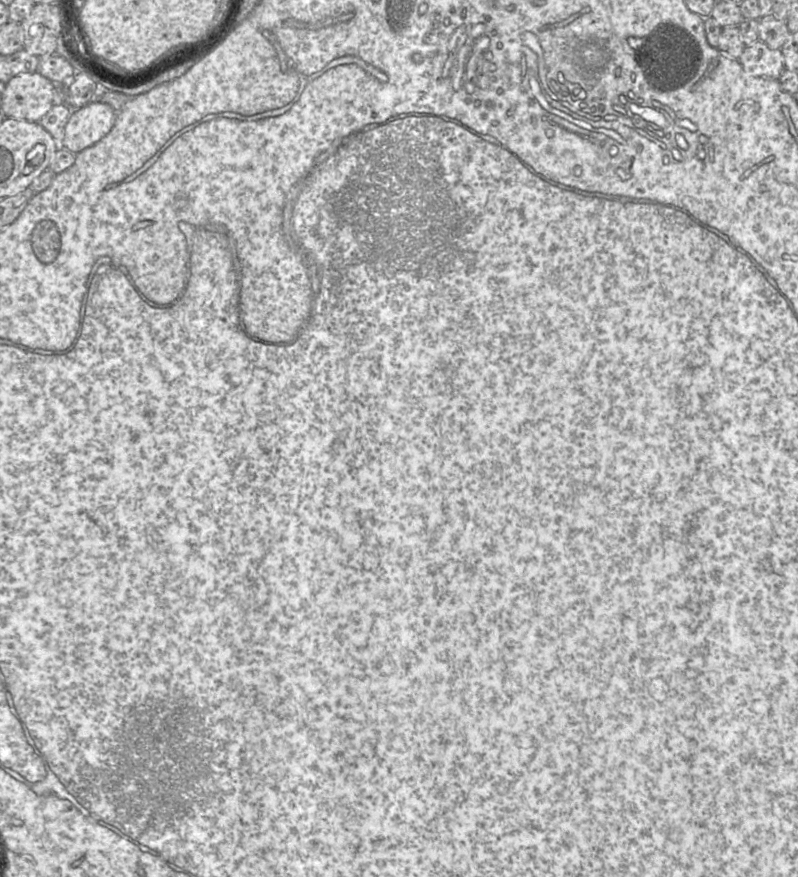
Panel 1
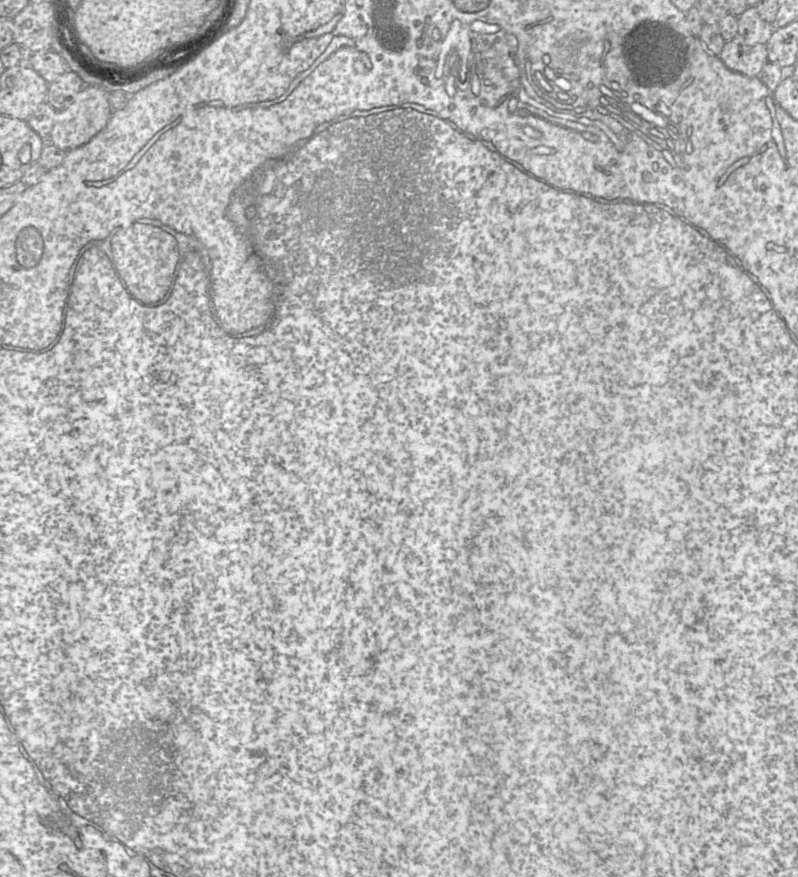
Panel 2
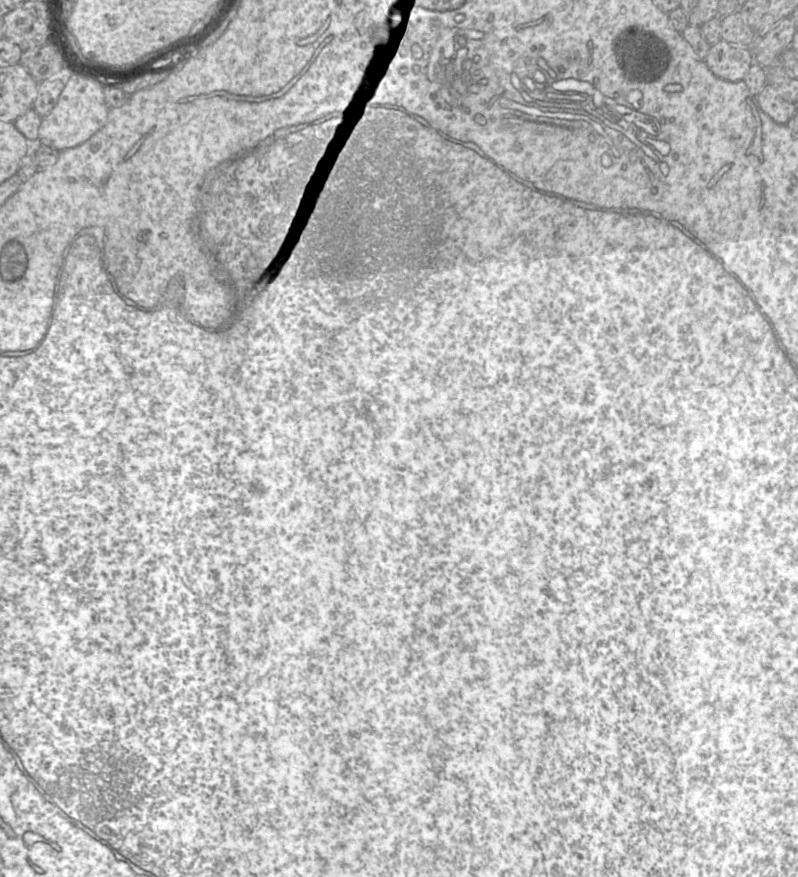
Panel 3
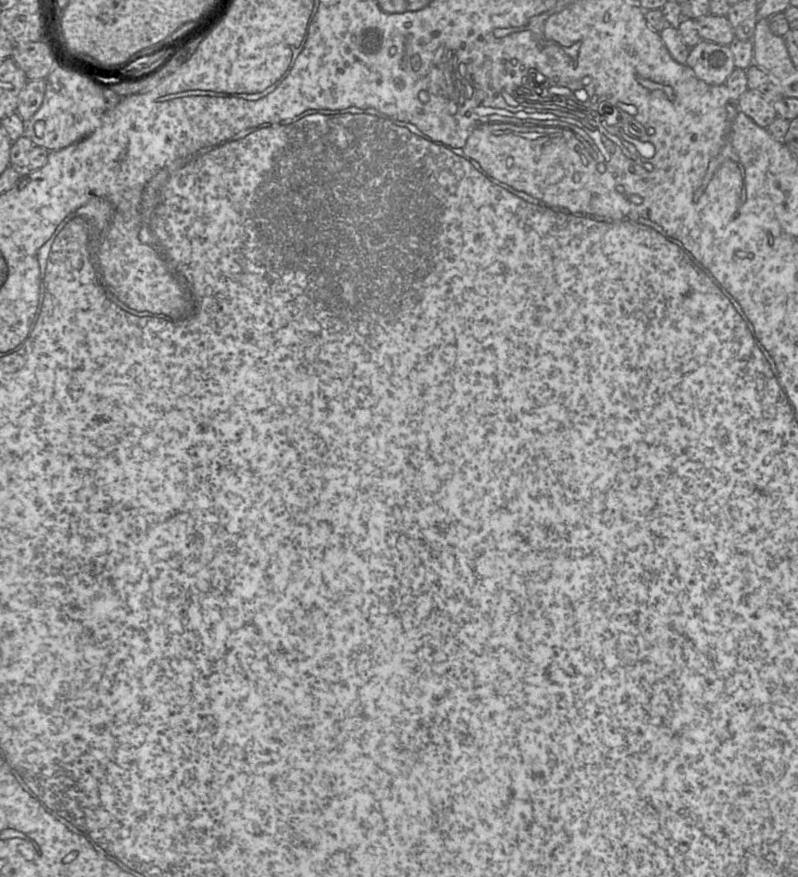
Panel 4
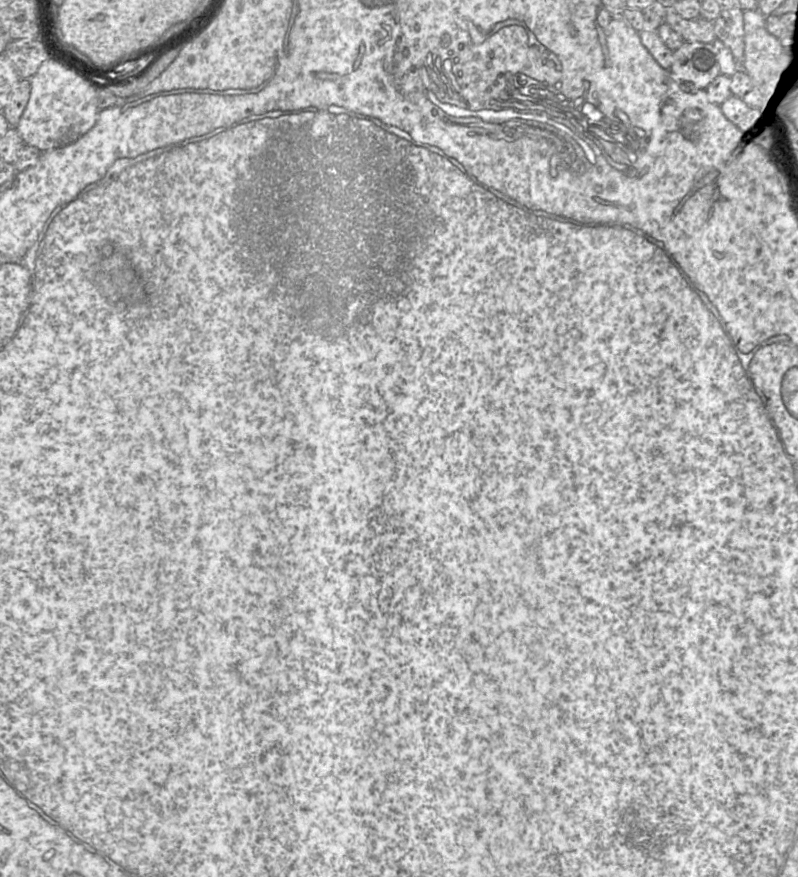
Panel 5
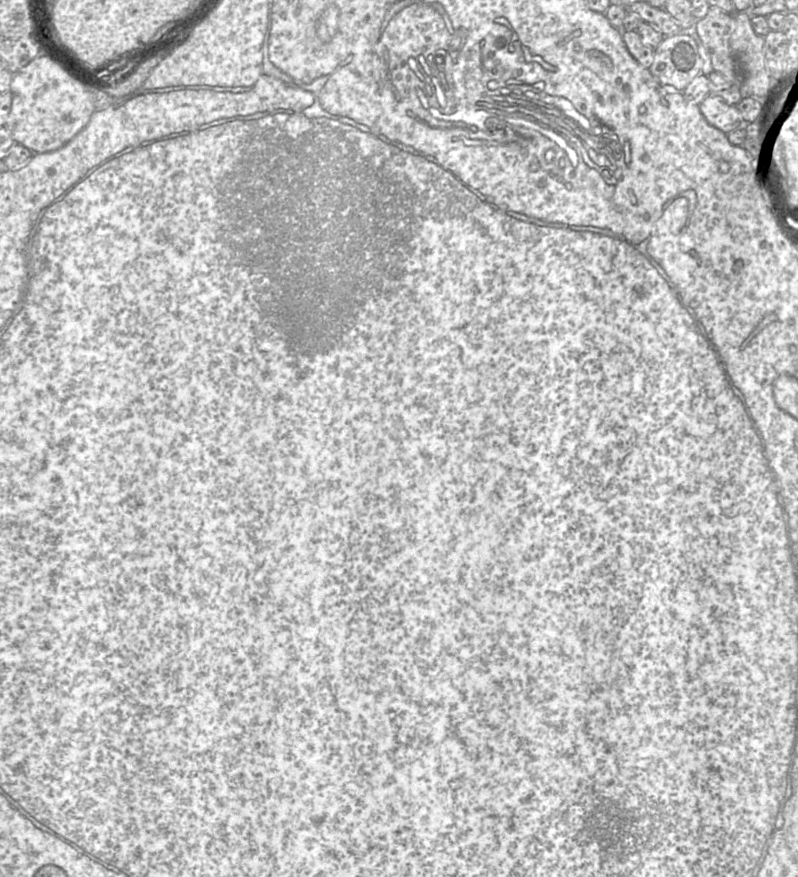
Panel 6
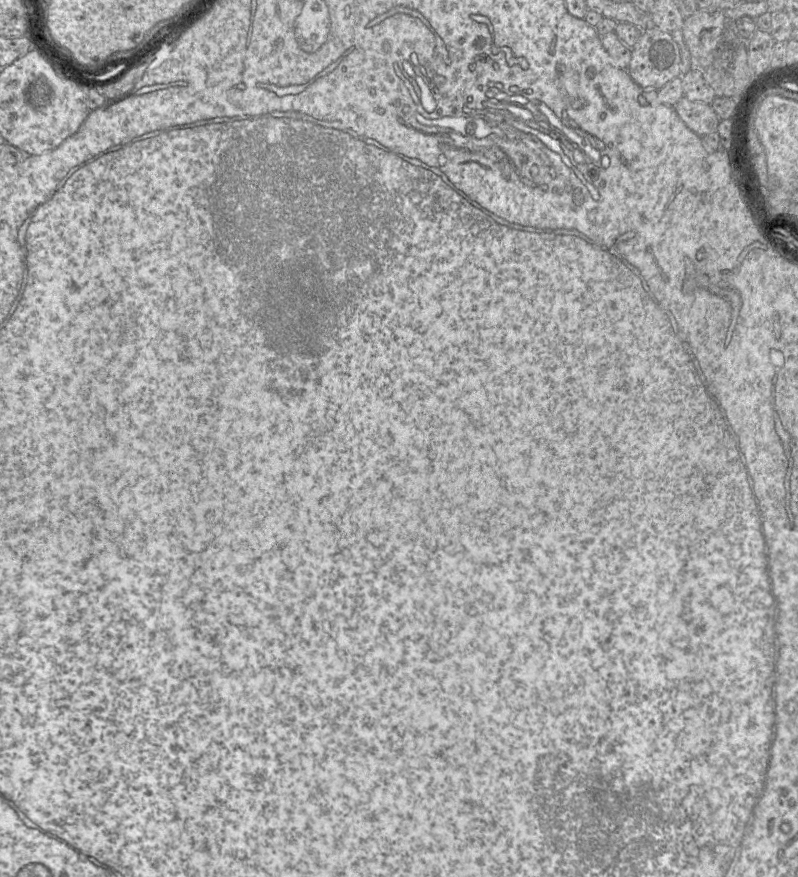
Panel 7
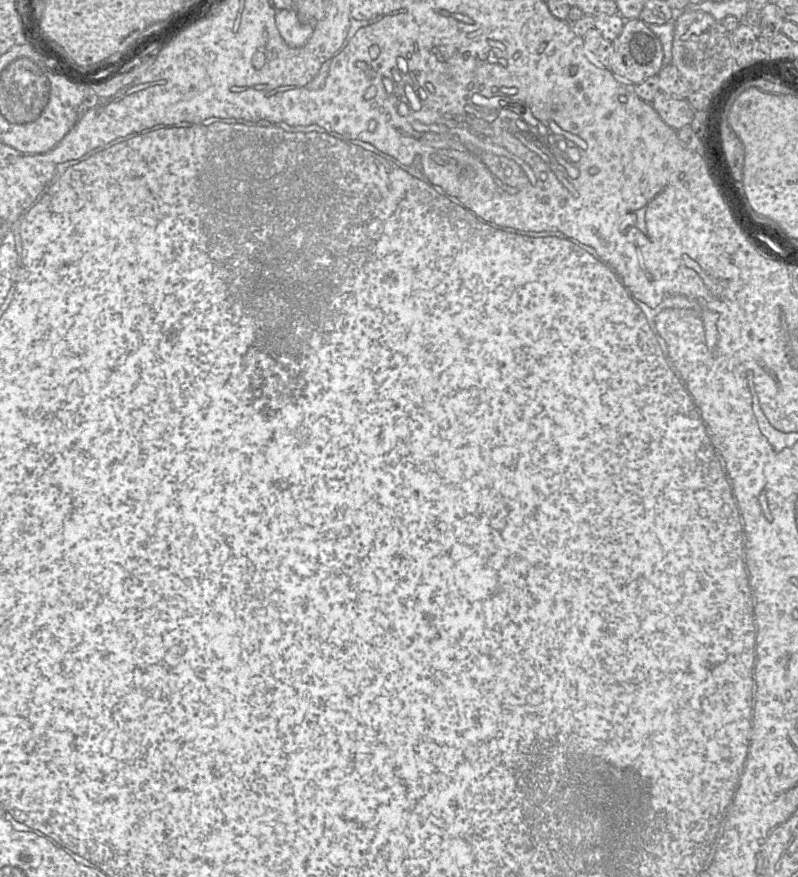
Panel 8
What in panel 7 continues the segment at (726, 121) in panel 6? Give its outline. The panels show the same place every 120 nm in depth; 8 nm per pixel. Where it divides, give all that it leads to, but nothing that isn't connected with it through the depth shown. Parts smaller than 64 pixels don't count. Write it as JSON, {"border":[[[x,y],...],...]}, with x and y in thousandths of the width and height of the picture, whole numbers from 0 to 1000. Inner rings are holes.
{"border":[[[857,109],[843,122],[860,144],[873,154],[898,149],[902,136],[890,119],[866,115]]]}

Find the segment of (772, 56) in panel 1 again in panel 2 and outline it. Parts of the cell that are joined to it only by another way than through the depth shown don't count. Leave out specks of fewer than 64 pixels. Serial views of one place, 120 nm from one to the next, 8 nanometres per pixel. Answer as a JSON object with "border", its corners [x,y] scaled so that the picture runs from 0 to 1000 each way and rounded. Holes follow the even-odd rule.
{"border":[[[929,43],[910,47],[901,66],[916,81],[949,88],[962,71],[960,50],[937,49]]]}

